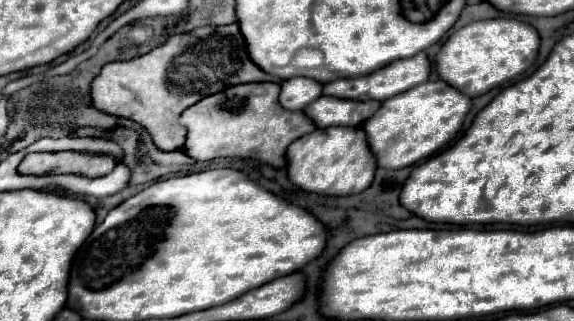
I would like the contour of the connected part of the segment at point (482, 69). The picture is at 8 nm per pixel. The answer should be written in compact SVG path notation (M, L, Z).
M487 19L465 25L455 31L445 45L435 55L435 69L441 81L455 85L455 89L467 93L467 97L477 97L489 89L525 73L539 51L539 33L517 19Z

